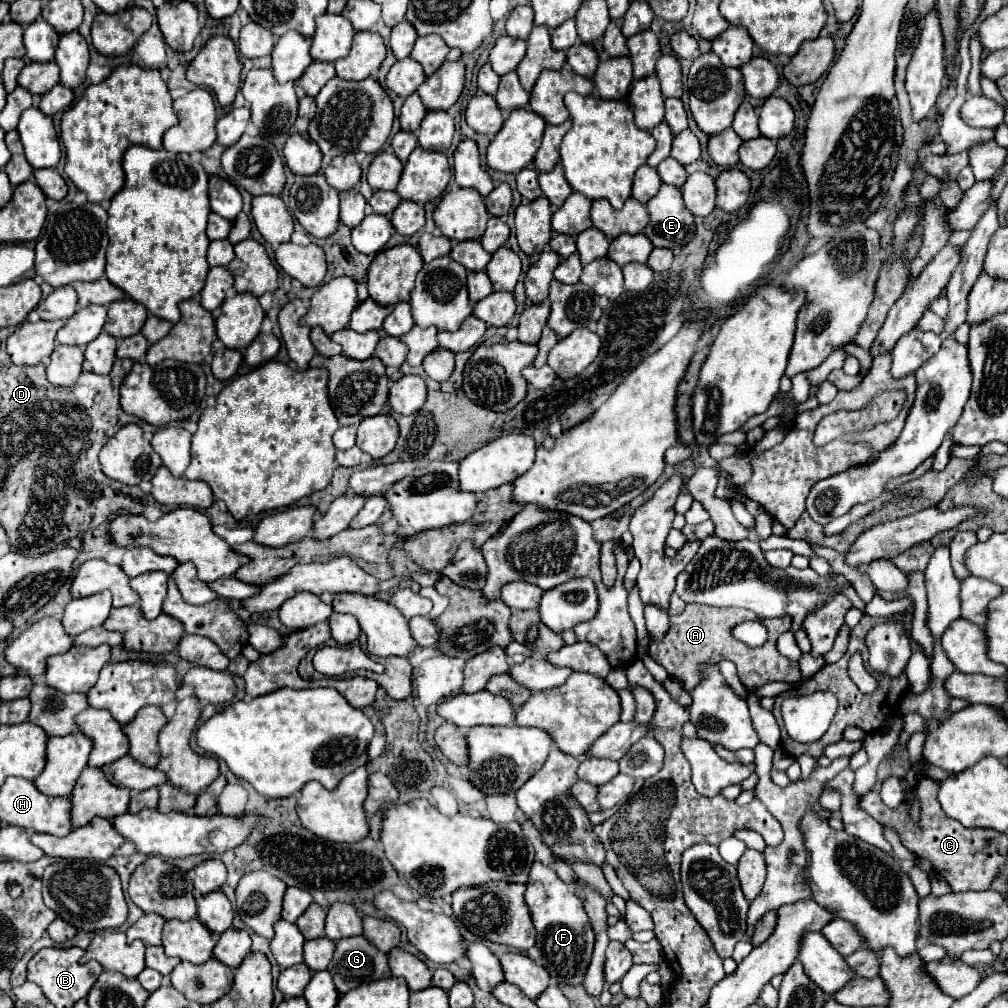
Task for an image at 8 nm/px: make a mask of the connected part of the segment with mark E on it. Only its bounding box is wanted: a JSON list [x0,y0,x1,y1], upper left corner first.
[643,183,693,251]

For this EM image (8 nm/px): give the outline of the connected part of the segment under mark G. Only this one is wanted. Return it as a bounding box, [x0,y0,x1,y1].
[327,935,391,995]

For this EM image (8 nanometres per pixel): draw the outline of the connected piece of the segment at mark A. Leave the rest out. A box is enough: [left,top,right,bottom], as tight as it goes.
[649,603,801,691]

